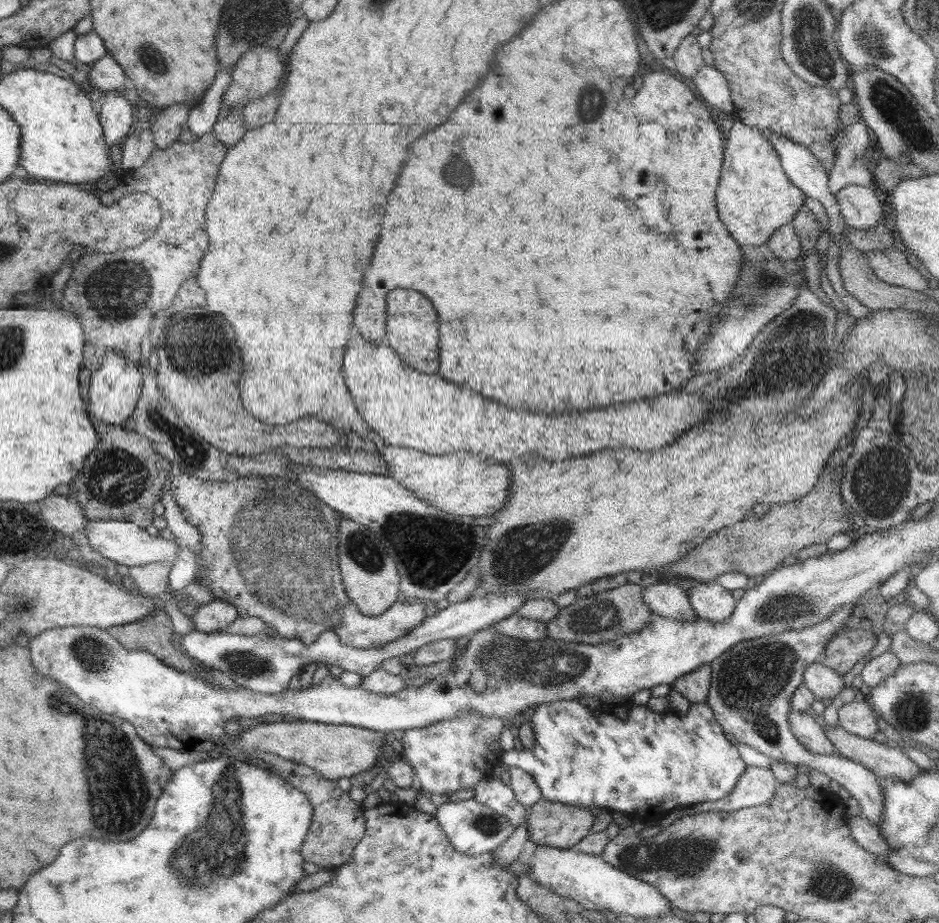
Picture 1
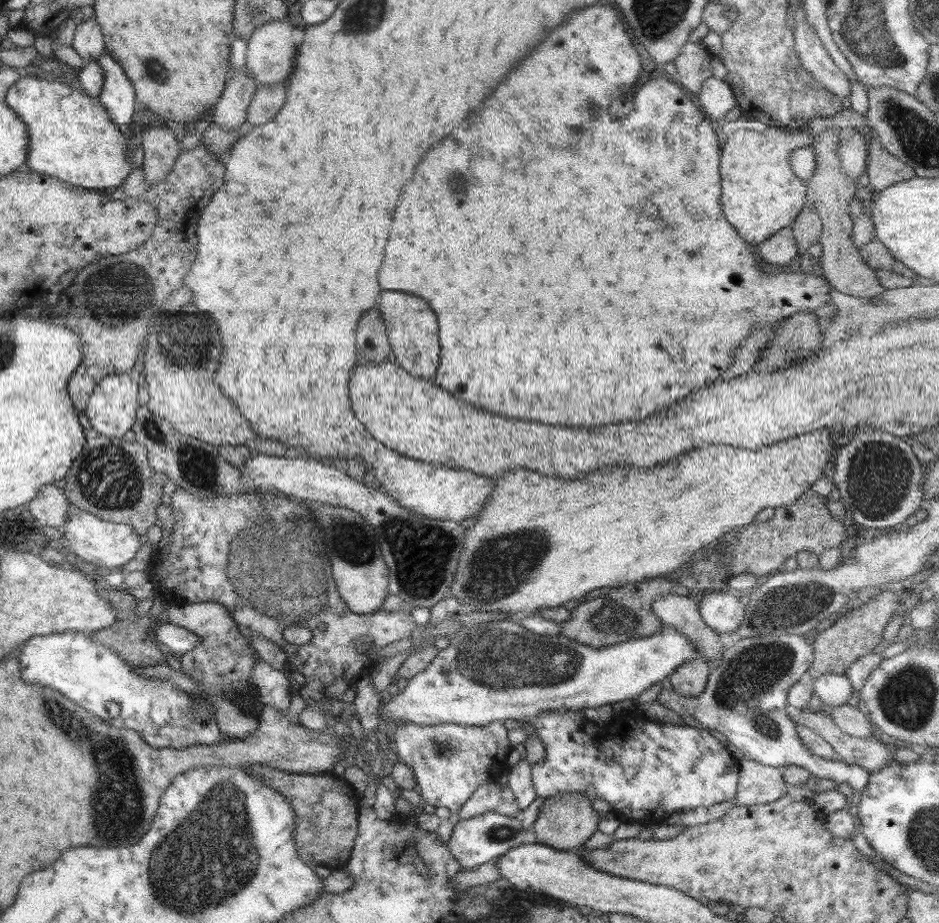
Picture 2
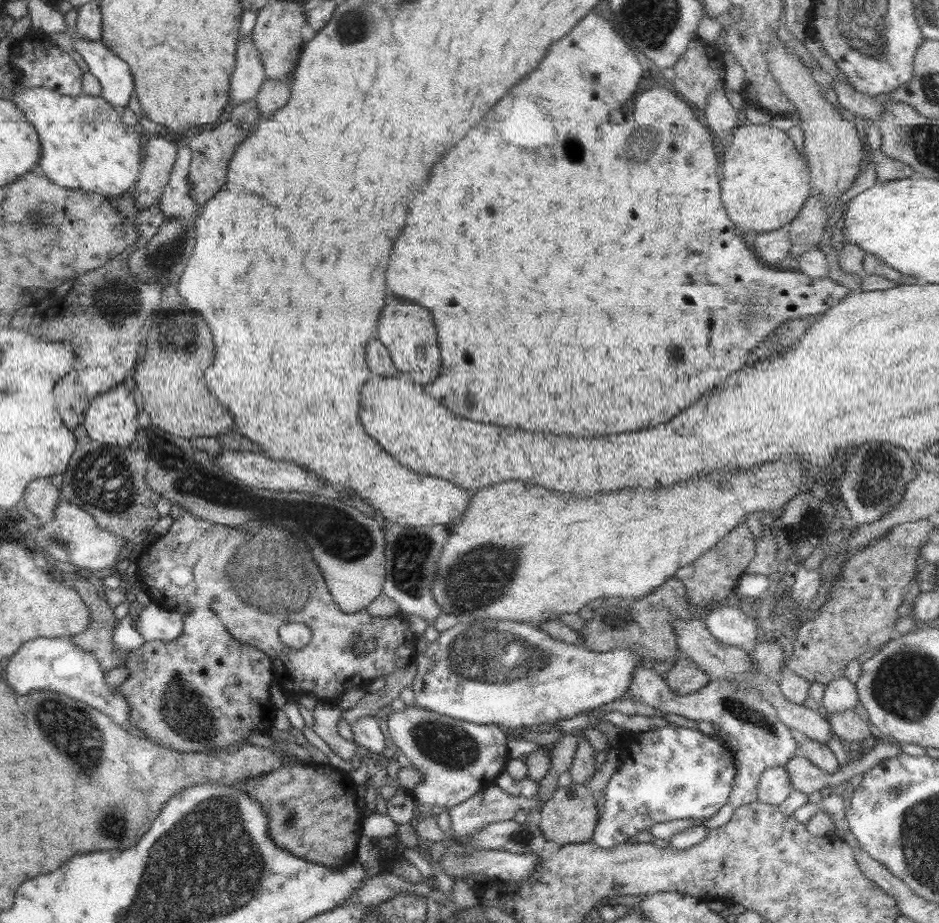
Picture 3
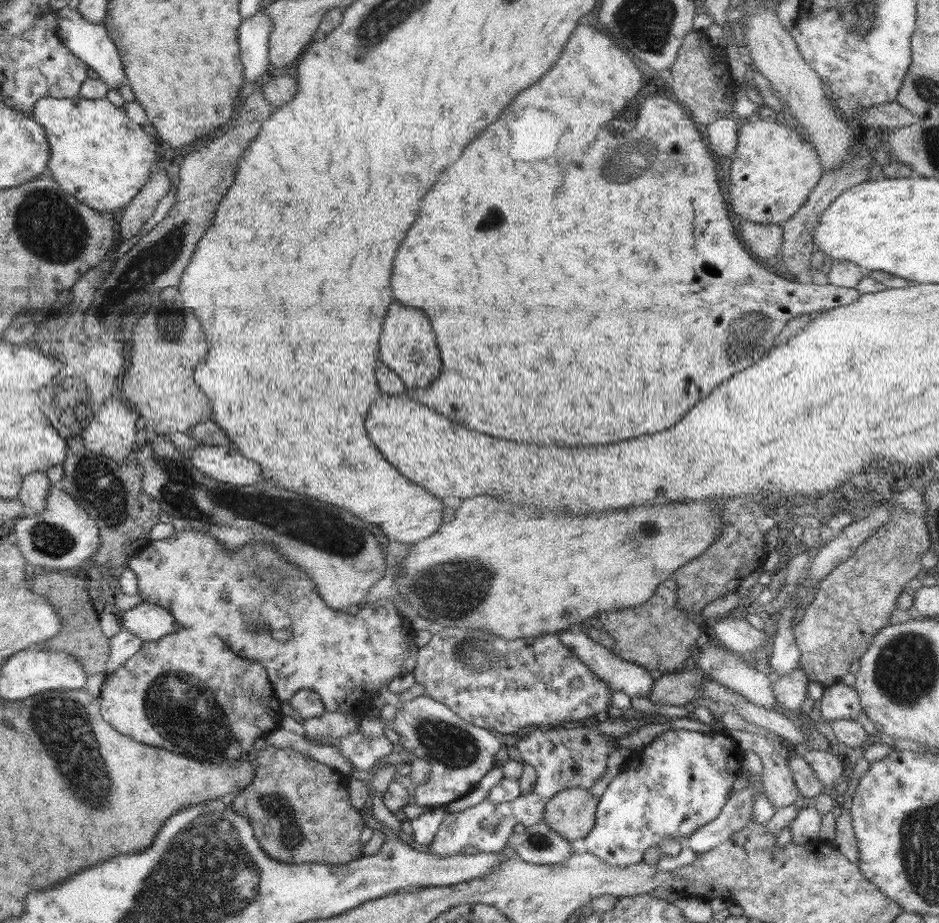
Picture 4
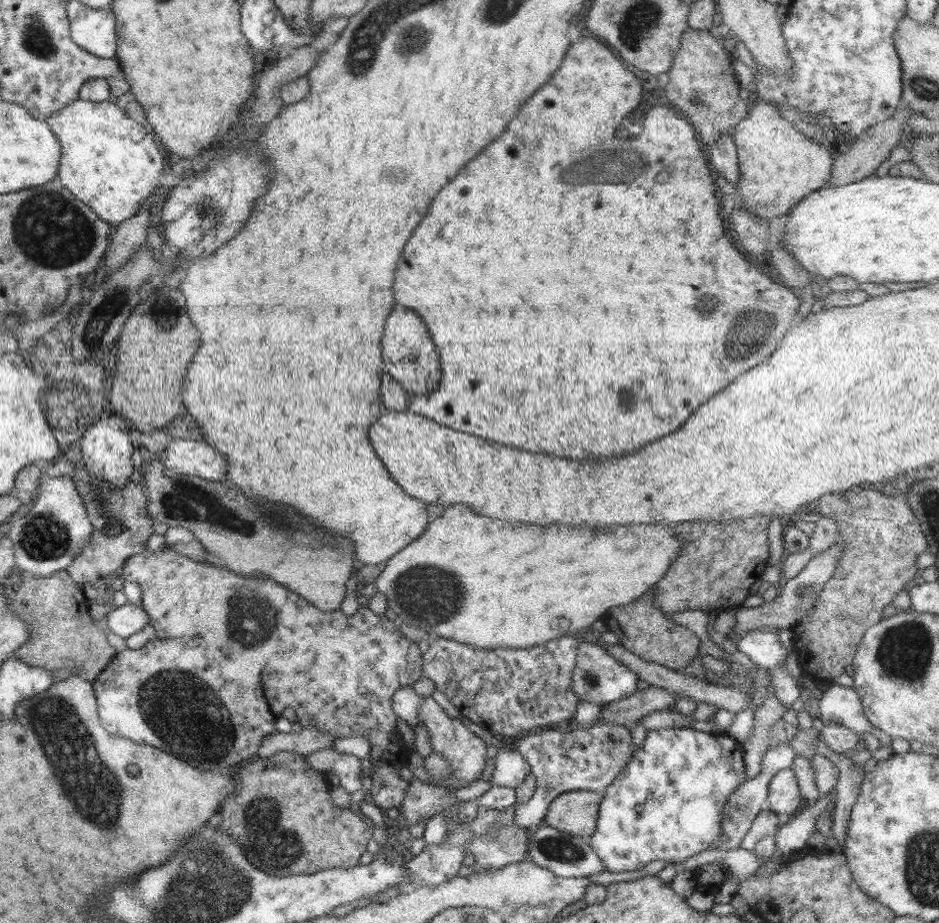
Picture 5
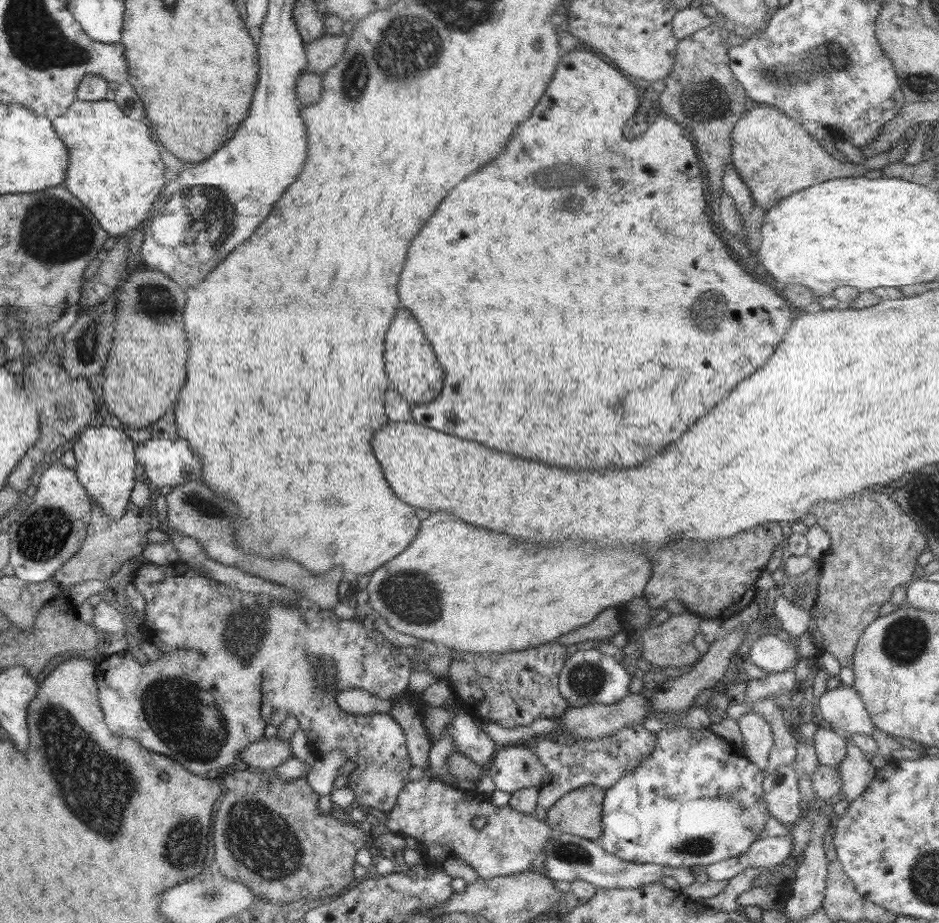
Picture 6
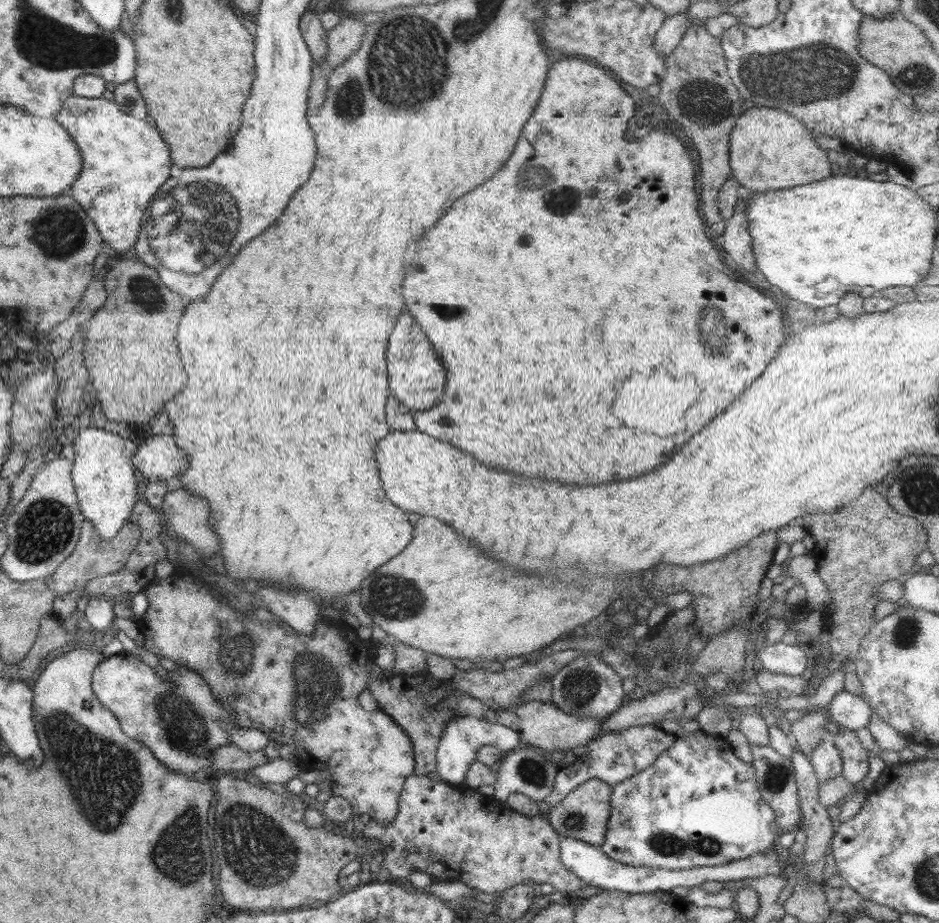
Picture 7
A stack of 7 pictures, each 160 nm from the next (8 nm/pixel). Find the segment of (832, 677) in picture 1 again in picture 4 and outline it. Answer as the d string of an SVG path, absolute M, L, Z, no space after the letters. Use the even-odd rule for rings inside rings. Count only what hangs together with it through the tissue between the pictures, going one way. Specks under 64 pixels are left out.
M842 682L834 683L823 690L817 703L818 715L828 722L833 720L854 720L863 712L859 694L853 686Z

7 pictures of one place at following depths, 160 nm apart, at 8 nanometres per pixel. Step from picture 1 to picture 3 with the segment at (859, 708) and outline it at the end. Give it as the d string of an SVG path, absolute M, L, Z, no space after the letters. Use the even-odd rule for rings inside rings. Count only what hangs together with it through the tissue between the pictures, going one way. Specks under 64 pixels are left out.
M844 710L826 714L831 728L840 739L847 740L854 746L868 745L874 729L853 710Z

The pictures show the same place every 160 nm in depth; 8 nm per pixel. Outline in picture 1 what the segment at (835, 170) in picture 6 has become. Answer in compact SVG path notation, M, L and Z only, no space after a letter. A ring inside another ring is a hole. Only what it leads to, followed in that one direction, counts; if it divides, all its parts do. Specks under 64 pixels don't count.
M734 118L729 135L725 137L720 188L716 192L718 214L732 238L745 250L766 244L772 233L784 224L790 223L798 209L804 205L805 194L786 176L781 160L773 144L764 138L757 128L742 124Z

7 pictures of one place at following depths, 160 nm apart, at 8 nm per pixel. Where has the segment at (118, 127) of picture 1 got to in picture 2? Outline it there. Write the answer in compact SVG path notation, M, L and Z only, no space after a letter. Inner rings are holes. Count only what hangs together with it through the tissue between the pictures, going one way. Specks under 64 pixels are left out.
M107 52L102 53L96 61L104 71L103 87L98 96L100 102L119 128L130 131L137 98L132 81Z

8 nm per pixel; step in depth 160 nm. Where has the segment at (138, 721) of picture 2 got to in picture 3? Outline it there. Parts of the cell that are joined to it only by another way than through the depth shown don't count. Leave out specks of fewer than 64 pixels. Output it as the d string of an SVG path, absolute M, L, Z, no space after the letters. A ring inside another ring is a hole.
M64 635L56 638L40 637L25 642L19 650L5 661L8 686L18 694L28 694L30 691L54 691L86 702L88 706L97 708L109 716L117 725L132 732L129 724L129 708L127 700L106 685L103 668L96 657L82 650L71 641L71 636Z

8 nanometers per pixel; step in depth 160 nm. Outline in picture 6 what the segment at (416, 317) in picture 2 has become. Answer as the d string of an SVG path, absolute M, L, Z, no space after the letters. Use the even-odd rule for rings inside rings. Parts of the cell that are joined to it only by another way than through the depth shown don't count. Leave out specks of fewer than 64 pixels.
M400 308L396 312L388 328L383 357L389 388L396 390L408 403L424 405L434 401L440 395L444 383L444 372L434 354L433 346L422 334L420 323L406 308Z

